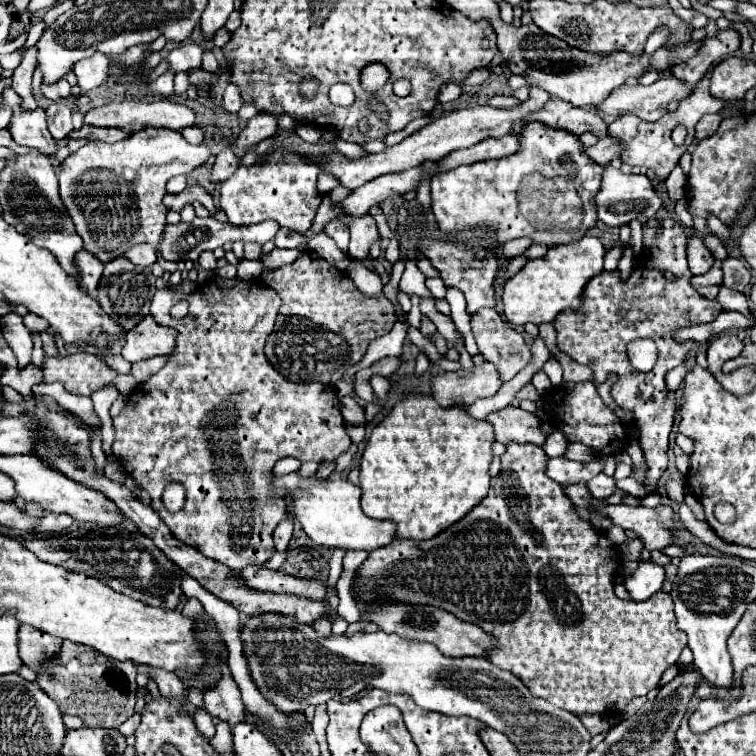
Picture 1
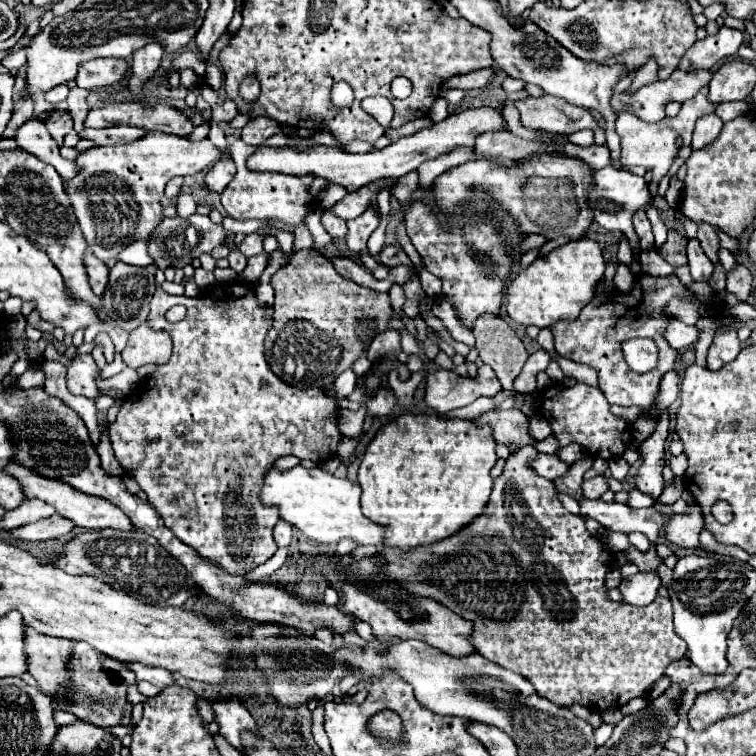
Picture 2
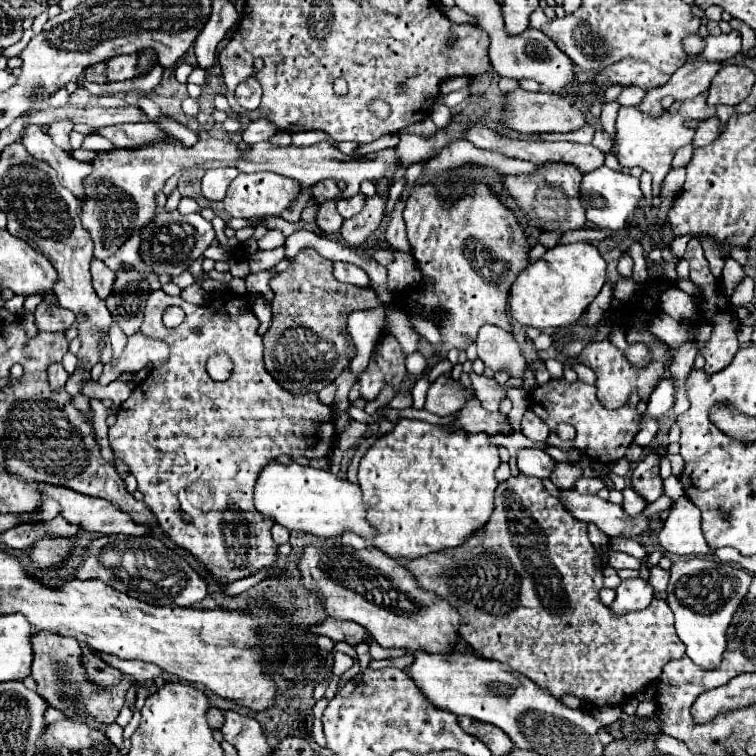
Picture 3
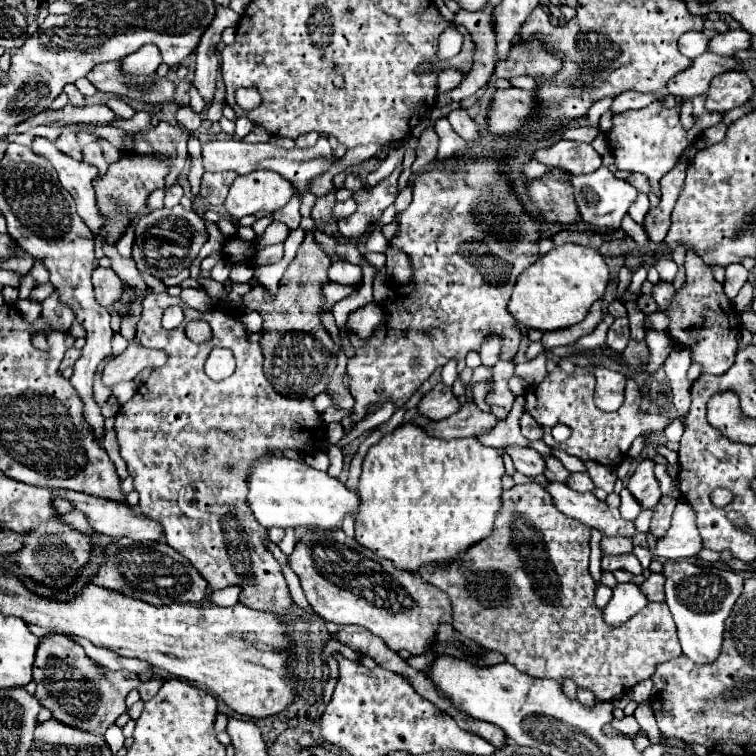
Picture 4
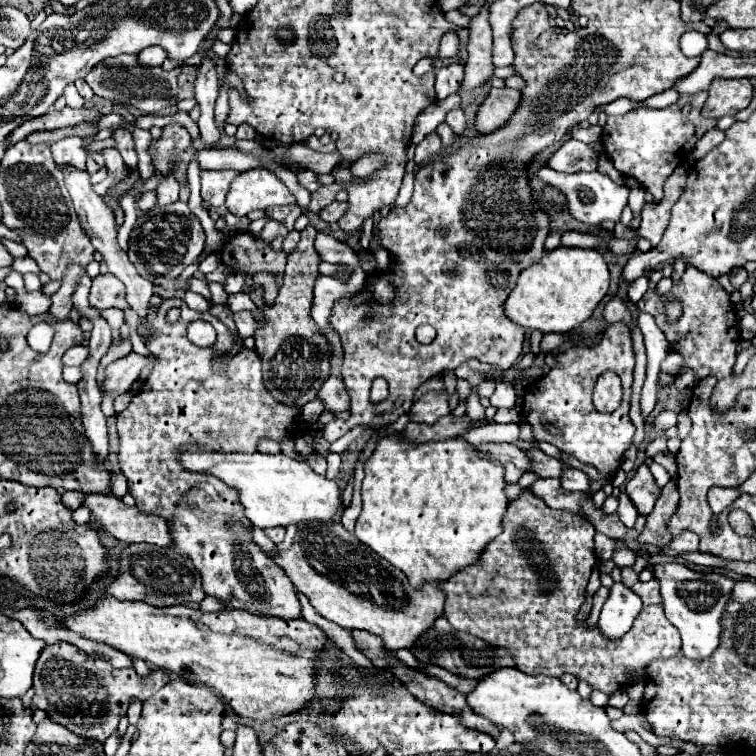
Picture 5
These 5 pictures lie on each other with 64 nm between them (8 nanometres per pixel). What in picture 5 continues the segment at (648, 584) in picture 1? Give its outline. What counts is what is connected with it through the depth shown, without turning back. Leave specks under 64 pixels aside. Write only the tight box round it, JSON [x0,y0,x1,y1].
[598,582,644,640]

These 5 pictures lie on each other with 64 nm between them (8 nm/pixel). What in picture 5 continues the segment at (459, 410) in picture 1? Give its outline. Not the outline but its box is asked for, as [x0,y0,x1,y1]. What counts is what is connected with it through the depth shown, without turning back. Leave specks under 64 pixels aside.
[356,432,508,588]

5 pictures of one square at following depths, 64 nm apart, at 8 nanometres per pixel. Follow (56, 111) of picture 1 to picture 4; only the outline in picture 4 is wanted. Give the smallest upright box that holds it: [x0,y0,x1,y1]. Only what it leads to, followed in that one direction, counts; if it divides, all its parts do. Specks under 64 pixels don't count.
[56,124,82,160]

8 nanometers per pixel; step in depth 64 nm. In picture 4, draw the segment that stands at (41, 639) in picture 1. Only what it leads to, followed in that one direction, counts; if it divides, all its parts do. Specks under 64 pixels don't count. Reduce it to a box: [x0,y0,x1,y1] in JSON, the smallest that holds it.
[34,634,128,734]

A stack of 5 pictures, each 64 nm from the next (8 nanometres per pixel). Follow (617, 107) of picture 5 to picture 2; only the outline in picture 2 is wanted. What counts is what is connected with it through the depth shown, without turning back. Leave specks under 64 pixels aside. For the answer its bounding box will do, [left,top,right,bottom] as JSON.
[628,58,658,92]

